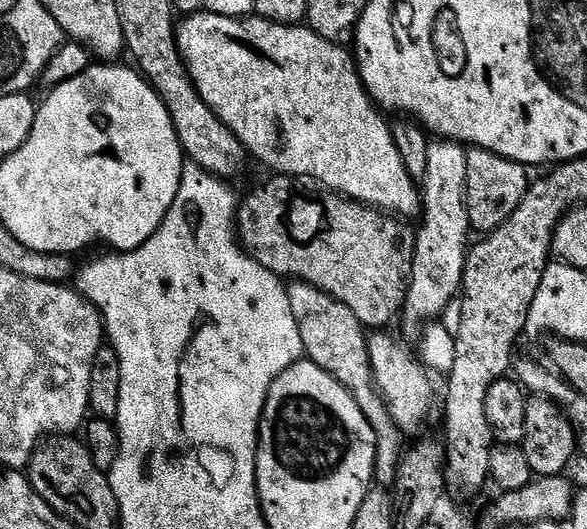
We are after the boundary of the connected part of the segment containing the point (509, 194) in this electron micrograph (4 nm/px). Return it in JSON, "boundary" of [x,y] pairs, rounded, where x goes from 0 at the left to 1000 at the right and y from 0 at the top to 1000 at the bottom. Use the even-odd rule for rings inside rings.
{"boundary":[[[806,278],[796,291],[796,350],[792,352],[792,386],[799,397],[801,423],[811,435],[814,429],[819,440],[831,440],[857,425],[857,418],[864,418],[864,410],[871,410],[871,403],[884,395],[894,367],[901,363],[903,344],[905,331],[894,310],[879,308],[821,278]]]}

